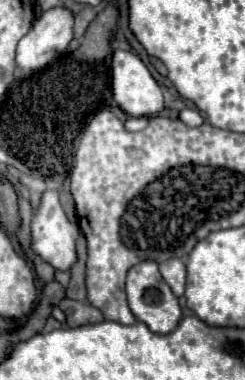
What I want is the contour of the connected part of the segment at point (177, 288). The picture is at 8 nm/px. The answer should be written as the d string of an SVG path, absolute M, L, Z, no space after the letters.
M170 258L166 262L160 262L160 274L166 280L166 284L172 288L176 296L184 294L186 286L186 266L180 258Z

